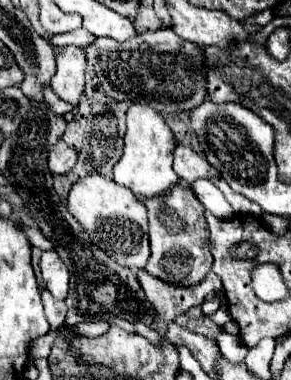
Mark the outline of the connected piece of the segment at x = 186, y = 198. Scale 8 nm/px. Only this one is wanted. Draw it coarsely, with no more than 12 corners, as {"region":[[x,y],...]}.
{"region":[[188,186],[148,198],[144,270],[184,288],[212,270],[204,208]]}

